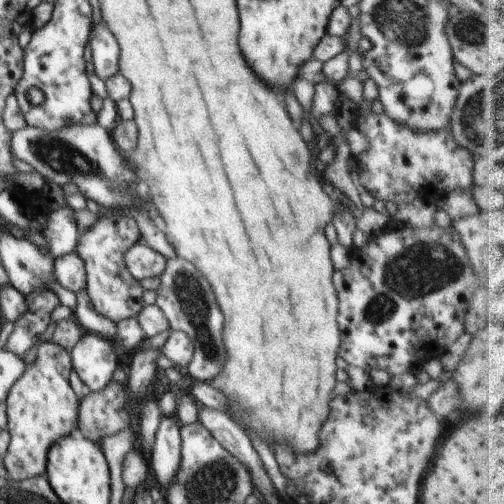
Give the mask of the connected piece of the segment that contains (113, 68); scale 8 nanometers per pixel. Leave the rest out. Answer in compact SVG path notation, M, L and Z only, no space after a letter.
M104 21L91 28L88 46L92 49L95 74L106 80L118 72L118 42L106 28Z

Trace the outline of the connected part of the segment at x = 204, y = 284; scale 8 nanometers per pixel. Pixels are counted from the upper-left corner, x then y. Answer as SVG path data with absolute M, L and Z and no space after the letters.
M178 256L167 259L166 268L160 278L161 284L157 288L155 304L162 309L172 330L185 332L192 339L196 352L187 364L188 372L192 378L208 383L222 372L222 366L226 362L226 350L222 344L224 316L216 304L212 286L208 284L206 277L194 268L194 264Z

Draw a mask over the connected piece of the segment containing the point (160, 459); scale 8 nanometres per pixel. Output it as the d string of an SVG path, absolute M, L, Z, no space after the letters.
M176 416L161 419L155 434L154 444L149 458L156 480L165 491L175 482L181 463L181 434L176 425Z

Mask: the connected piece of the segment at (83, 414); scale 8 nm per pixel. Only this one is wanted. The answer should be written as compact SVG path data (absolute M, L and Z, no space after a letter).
M112 380L103 391L93 392L79 402L77 432L101 448L104 436L118 434L120 430L130 427L132 415L127 412L126 406L124 386Z

